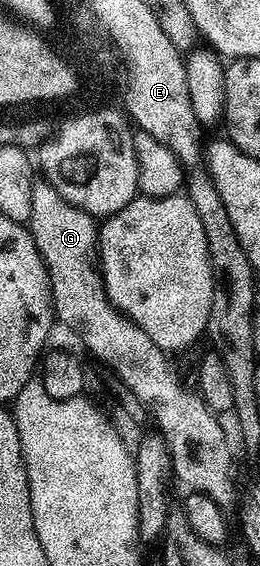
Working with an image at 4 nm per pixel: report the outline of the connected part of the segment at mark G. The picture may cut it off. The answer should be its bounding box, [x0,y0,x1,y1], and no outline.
[29,181,237,513]

